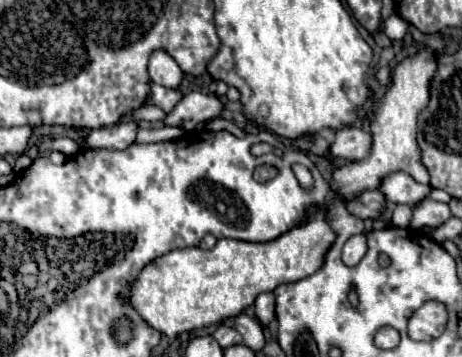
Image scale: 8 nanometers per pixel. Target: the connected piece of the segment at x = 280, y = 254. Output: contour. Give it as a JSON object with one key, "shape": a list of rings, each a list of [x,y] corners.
{"shape":[[[311,209],[307,223],[287,231],[269,243],[247,243],[219,239],[209,251],[201,247],[175,249],[157,257],[141,269],[137,279],[121,291],[121,297],[141,315],[141,319],[161,335],[175,337],[185,331],[221,323],[225,317],[243,313],[255,297],[273,291],[281,283],[309,277],[323,265],[335,233],[325,221],[325,213]]]}

